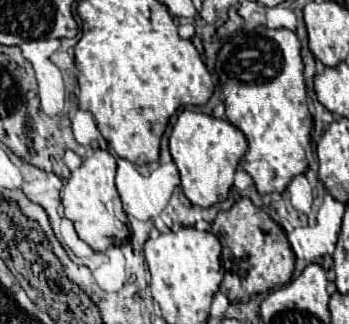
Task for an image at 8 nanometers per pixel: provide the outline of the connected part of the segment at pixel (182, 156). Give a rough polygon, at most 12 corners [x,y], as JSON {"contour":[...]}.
{"contour":[[180,112],[170,154],[200,208],[222,202],[246,154],[228,120]]}

